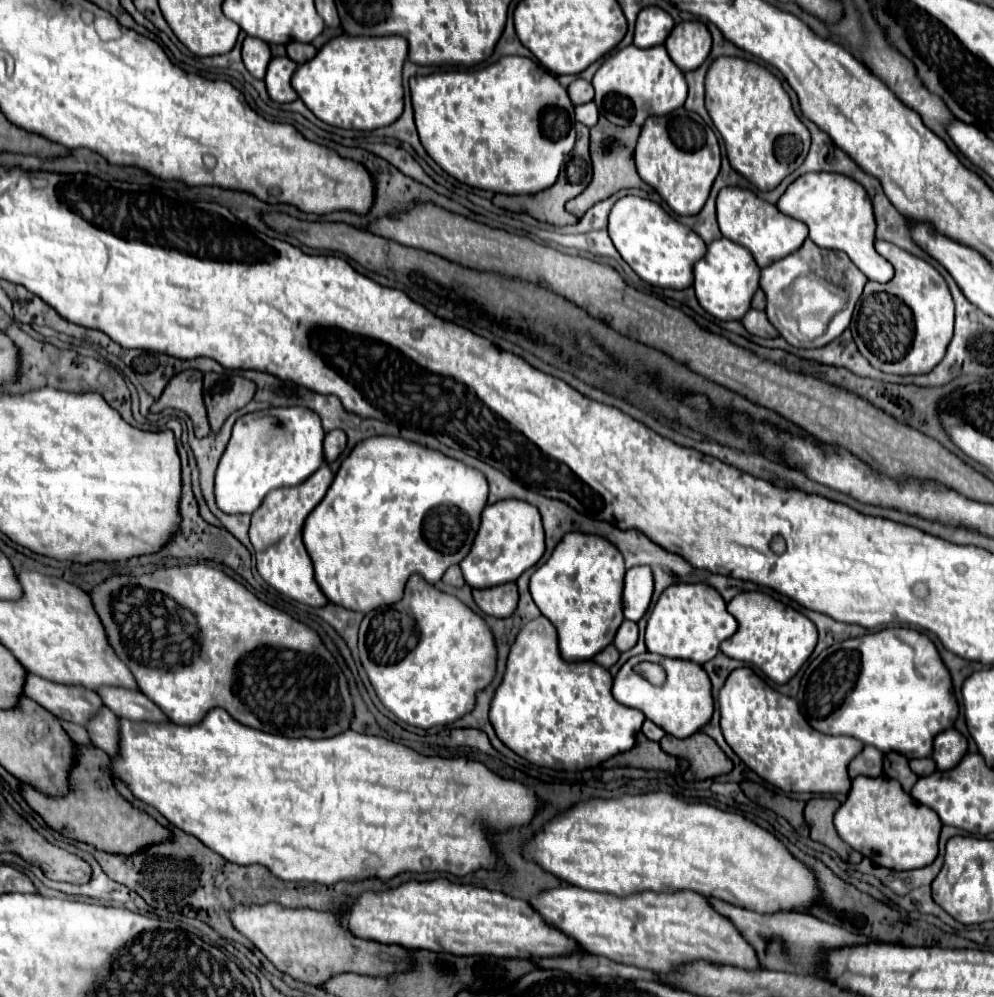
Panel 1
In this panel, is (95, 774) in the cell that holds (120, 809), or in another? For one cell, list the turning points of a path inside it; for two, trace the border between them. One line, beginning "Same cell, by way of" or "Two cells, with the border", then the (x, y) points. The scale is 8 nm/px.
Same cell, by way of (99, 796)

